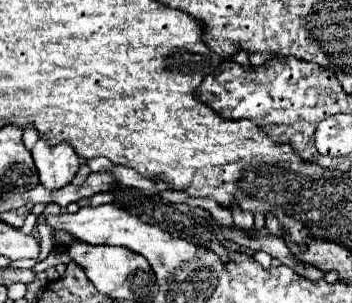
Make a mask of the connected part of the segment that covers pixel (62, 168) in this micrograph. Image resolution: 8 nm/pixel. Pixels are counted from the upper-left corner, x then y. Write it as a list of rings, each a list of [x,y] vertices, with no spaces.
[[[40,138],[34,146],[32,158],[38,168],[40,184],[48,190],[58,190],[70,184],[80,168],[80,158],[70,146],[48,146],[44,138]]]

